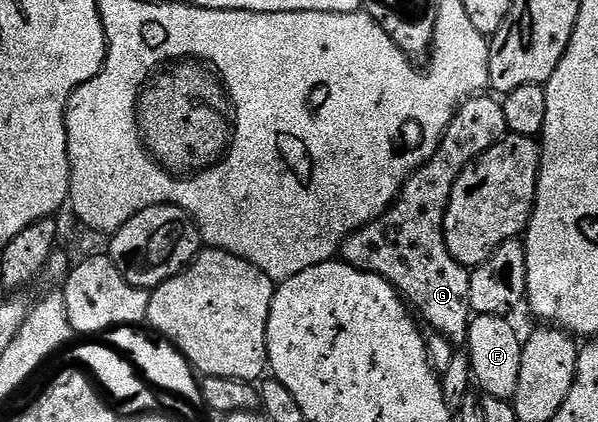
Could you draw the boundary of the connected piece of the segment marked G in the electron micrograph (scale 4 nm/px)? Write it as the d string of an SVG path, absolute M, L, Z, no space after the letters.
M491 94L472 96L456 110L453 122L449 122L443 140L437 146L433 158L429 158L429 162L421 165L408 178L395 203L388 208L385 214L381 214L376 220L369 222L361 230L357 230L352 236L347 237L341 245L341 259L344 264L353 266L362 272L372 272L388 280L404 301L414 309L418 319L424 325L428 324L431 332L441 333L446 340L456 346L466 345L467 331L473 319L469 302L471 272L462 268L453 258L453 254L449 254L449 246L445 242L443 233L445 214L457 178L461 178L461 174L470 164L481 159L506 135L508 135L508 130L502 103Z

